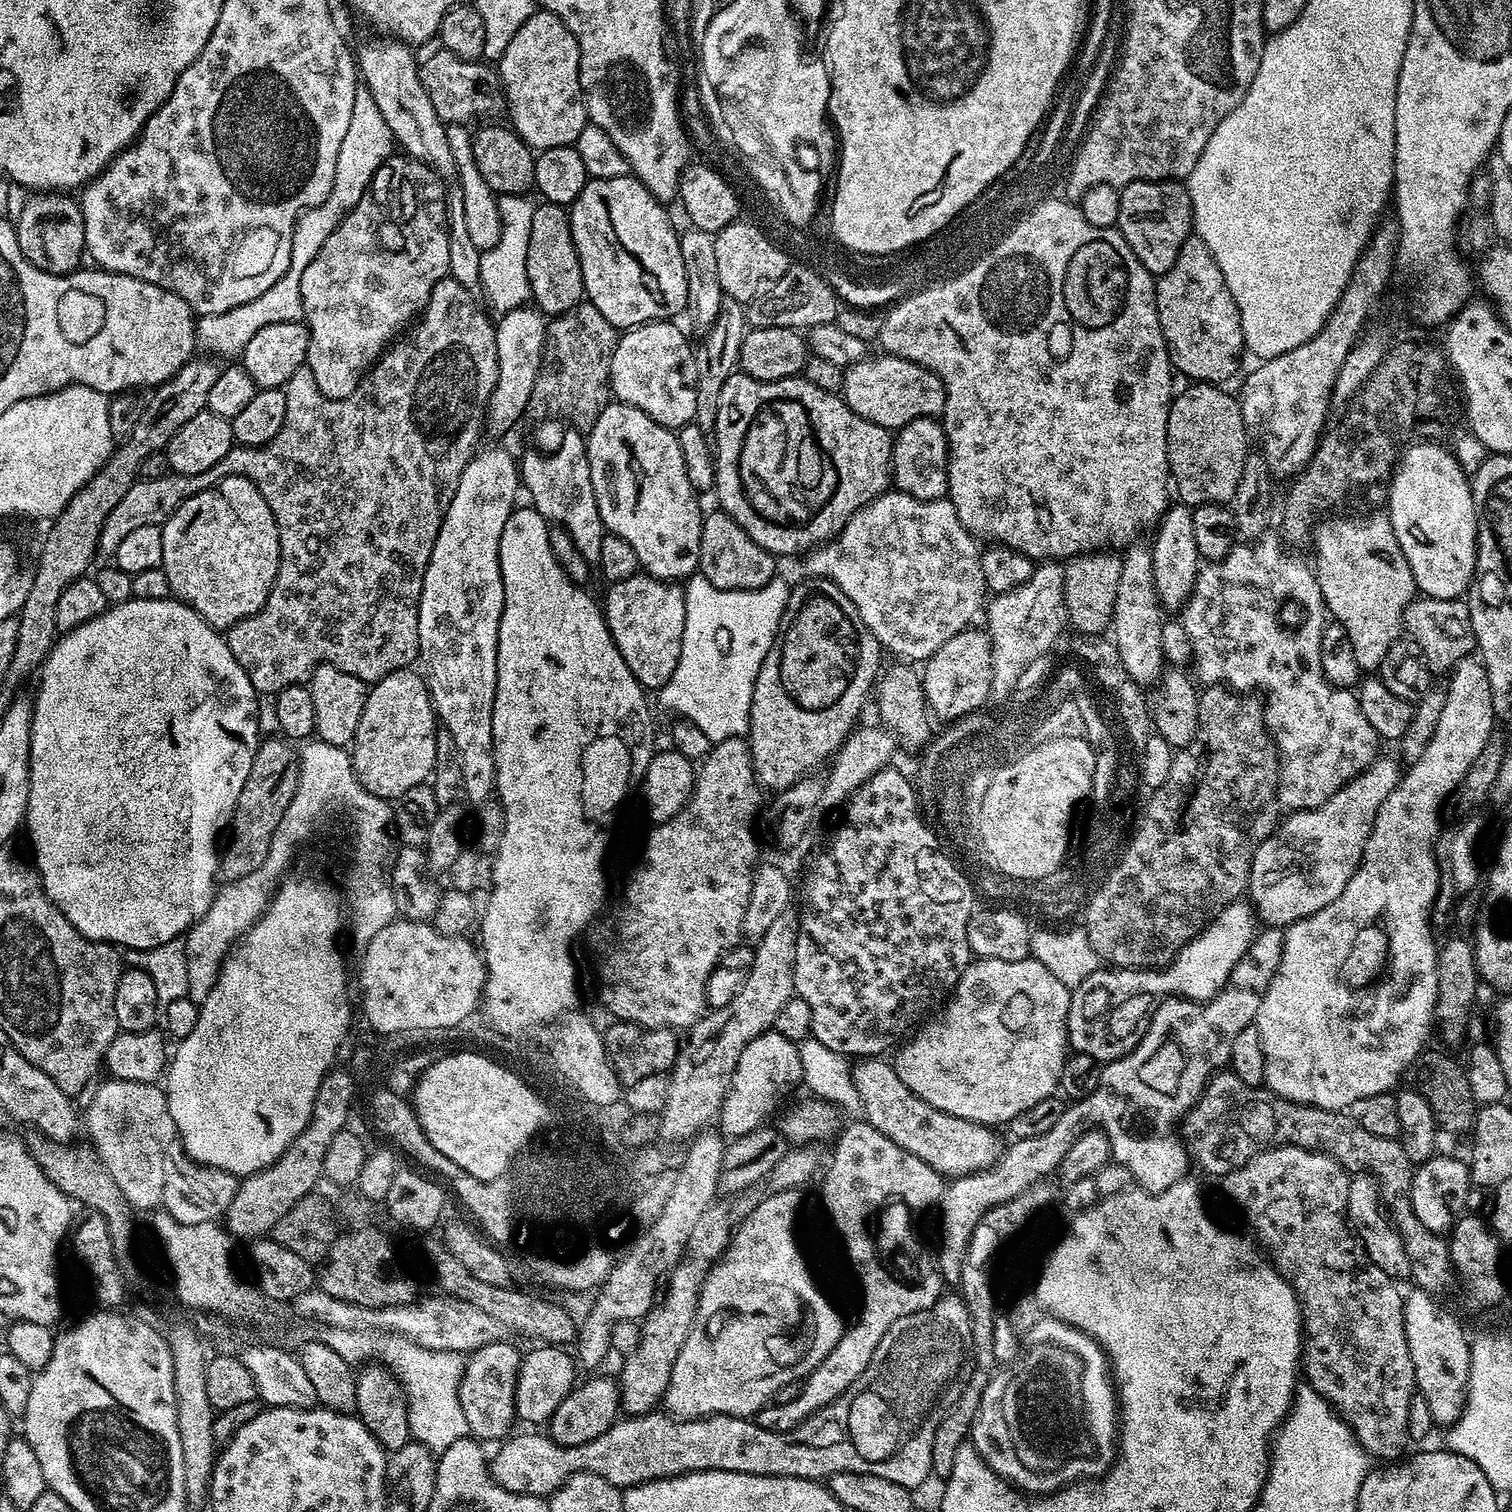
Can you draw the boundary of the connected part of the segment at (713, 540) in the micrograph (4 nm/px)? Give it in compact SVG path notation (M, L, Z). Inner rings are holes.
M715 510L705 515L702 519L702 538L700 539L700 566L699 575L708 579L711 584L722 590L734 590L735 592L749 592L764 588L777 575L777 557L767 552L730 514L723 510Z

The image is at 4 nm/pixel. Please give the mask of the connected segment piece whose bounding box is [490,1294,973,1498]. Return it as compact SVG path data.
M941 1295L940 1303L932 1308L898 1318L894 1322L894 1326L890 1326L890 1330L886 1330L886 1334L882 1334L882 1342L878 1342L878 1350L874 1350L874 1358L870 1362L870 1366L866 1366L866 1370L862 1370L860 1377L837 1400L830 1402L822 1410L815 1412L814 1415L807 1416L798 1427L791 1428L788 1432L771 1432L765 1428L760 1428L751 1419L743 1416L705 1416L699 1420L681 1420L673 1418L663 1411L653 1410L644 1415L629 1415L627 1418L617 1419L616 1423L611 1424L606 1430L606 1434L598 1434L598 1438L594 1438L594 1442L586 1442L582 1446L566 1446L563 1448L555 1444L551 1436L547 1434L539 1436L536 1433L539 1431L536 1430L528 1430L525 1436L513 1435L511 1438L505 1439L497 1447L501 1448L496 1453L491 1453L490 1479L498 1486L505 1488L507 1492L514 1493L515 1496L538 1496L541 1498L551 1497L552 1493L557 1492L569 1478L579 1472L598 1474L598 1478L606 1478L606 1482L610 1482L621 1490L635 1488L636 1485L646 1484L649 1480L668 1480L672 1476L682 1476L685 1472L711 1471L741 1472L742 1474L754 1474L755 1476L793 1476L794 1478L817 1482L827 1481L829 1476L839 1472L857 1472L858 1474L874 1474L878 1478L887 1478L889 1482L898 1482L898 1486L906 1486L909 1490L916 1490L916 1487L927 1476L931 1477L933 1475L934 1434L940 1425L940 1417L947 1416L958 1402L963 1388L968 1385L969 1371L973 1367L970 1314L967 1312L967 1306L961 1301L959 1295L948 1295Z

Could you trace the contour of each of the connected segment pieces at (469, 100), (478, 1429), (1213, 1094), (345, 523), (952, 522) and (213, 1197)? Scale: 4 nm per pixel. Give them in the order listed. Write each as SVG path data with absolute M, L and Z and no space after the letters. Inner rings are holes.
M437 50L418 64L420 81L434 102L434 110L445 126L464 124L483 112L503 113L506 108L504 86L500 83L500 73L491 63L480 60L463 60L452 52Z
M498 1339L493 1344L482 1346L467 1357L464 1365L462 1382L458 1390L458 1402L462 1402L462 1414L466 1414L469 1433L480 1442L503 1441L513 1431L511 1430L512 1420L517 1419L516 1379L522 1352L514 1345L504 1343L503 1339Z
M1221 1070L1209 1080L1200 1099L1183 1117L1182 1139L1196 1160L1216 1178L1222 1178L1232 1168L1250 1162L1267 1148L1293 1144L1311 1152L1324 1152L1334 1157L1352 1174L1367 1174L1380 1185L1380 1198L1391 1223L1400 1234L1404 1253L1408 1259L1408 1272L1412 1284L1423 1292L1444 1292L1454 1279L1454 1267L1449 1252L1449 1241L1441 1233L1426 1230L1414 1214L1410 1198L1414 1165L1399 1139L1378 1138L1358 1126L1351 1115L1316 1108L1313 1104L1299 1104L1284 1100L1264 1090L1246 1086L1230 1070Z
M451 278L439 280L415 327L407 334L401 335L365 372L358 382L354 394L341 400L326 398L322 394L322 390L318 390L318 382L314 382L314 374L308 369L307 363L298 366L298 370L294 370L294 374L290 374L290 378L283 387L286 394L286 422L282 422L282 430L278 430L274 439L266 442L260 448L233 446L226 454L226 458L222 458L222 462L214 462L214 466L210 466L210 470L202 470L202 474L187 476L172 472L157 480L137 479L136 483L130 486L130 490L126 490L122 502L118 502L118 506L114 506L114 510L110 510L110 518L106 518L106 522L102 526L99 551L115 554L118 546L122 543L122 538L126 538L126 534L130 534L130 530L138 530L138 526L154 526L169 520L174 514L174 510L178 506L182 506L182 502L186 502L194 494L211 488L213 484L219 480L225 480L228 476L244 476L250 482L254 482L254 486L260 491L262 498L266 498L266 506L270 506L270 510L274 514L280 535L280 569L268 595L268 601L264 603L262 610L258 610L258 614L238 621L226 632L230 654L234 654L234 658L242 666L242 670L246 670L257 693L275 694L286 686L305 683L312 677L313 670L320 664L333 664L338 666L338 670L346 670L346 674L354 674L354 678L362 678L366 682L375 682L386 678L386 674L396 672L399 668L408 668L411 660L415 661L420 655L418 610L420 609L420 595L424 585L426 566L430 562L430 554L434 550L438 530L450 510L450 502L454 502L454 494L460 485L462 470L466 470L466 466L472 461L478 448L476 443L480 440L480 432L482 436L485 431L488 399L498 382L496 330L493 321L491 319L488 321L487 314L476 305L476 299L477 297L473 293L466 290L466 286L462 286L456 280Z
M888 490L883 494L871 500L865 508L860 508L846 522L846 526L838 535L833 536L831 540L811 549L807 553L804 568L809 577L823 578L832 580L842 590L842 594L846 594L846 598L850 598L850 602L854 602L854 606L858 610L858 614L862 618L862 622L866 622L866 626L874 634L874 638L880 643L881 649L893 652L893 657L903 658L908 662L927 662L938 650L938 646L950 642L950 638L954 638L954 634L964 631L973 623L972 620L976 616L976 611L981 611L982 605L986 600L986 589L984 579L982 578L982 566L980 565L981 549L976 548L977 541L962 526L962 522L958 522L958 514L954 510L952 501L945 498L942 500L916 500L913 496L907 496L905 492L899 490Z
M173 1147L162 1166L162 1208L180 1224L210 1224L227 1212L238 1187L237 1177L188 1157L183 1147Z

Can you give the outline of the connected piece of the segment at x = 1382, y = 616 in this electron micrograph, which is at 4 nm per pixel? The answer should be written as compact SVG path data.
M1384 514L1372 516L1369 520L1336 520L1329 528L1319 532L1320 529L1314 536L1317 552L1314 571L1322 590L1327 615L1346 630L1360 669L1368 674L1375 673L1386 658L1391 644L1401 639L1404 632L1404 611L1418 592L1410 562L1406 562L1406 554L1402 554L1402 546L1398 546L1392 522Z

